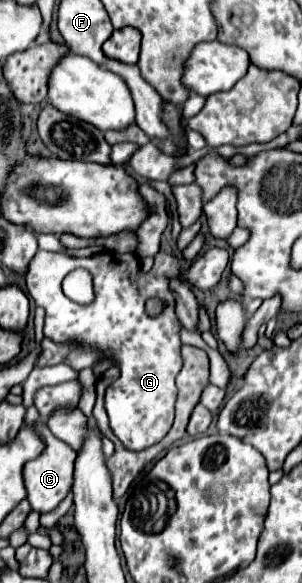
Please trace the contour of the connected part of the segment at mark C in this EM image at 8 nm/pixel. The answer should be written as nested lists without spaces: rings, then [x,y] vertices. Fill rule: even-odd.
[[[34,406],[28,408],[24,422],[32,424],[36,428],[36,432],[46,442],[44,454],[40,454],[40,458],[34,458],[32,462],[28,462],[28,466],[24,466],[24,482],[28,486],[28,502],[32,504],[34,510],[38,510],[40,514],[46,514],[46,512],[52,512],[68,496],[68,492],[74,486],[74,458],[76,458],[76,452],[66,442],[52,436],[52,432],[40,420],[38,410]]]

